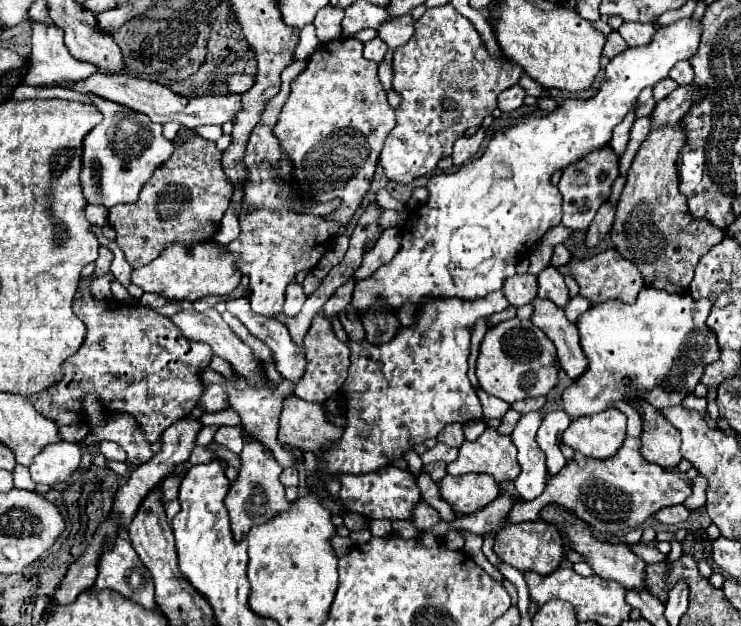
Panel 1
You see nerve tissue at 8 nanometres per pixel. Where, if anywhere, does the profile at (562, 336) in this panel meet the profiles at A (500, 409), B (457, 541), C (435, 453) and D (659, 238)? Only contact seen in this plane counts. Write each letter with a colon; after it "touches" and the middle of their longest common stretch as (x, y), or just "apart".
A: apart
B: apart
C: apart
D: apart

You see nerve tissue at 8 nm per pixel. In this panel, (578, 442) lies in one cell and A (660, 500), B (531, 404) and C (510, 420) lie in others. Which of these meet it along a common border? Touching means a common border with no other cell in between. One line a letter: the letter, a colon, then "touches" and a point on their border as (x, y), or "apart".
A: touches (602, 458)
B: apart
C: apart

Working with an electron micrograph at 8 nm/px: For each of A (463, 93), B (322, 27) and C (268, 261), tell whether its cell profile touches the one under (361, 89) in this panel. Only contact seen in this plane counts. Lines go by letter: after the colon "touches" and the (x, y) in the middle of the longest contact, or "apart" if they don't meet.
A: touches (387, 136)
B: touches (330, 41)
C: touches (279, 140)

